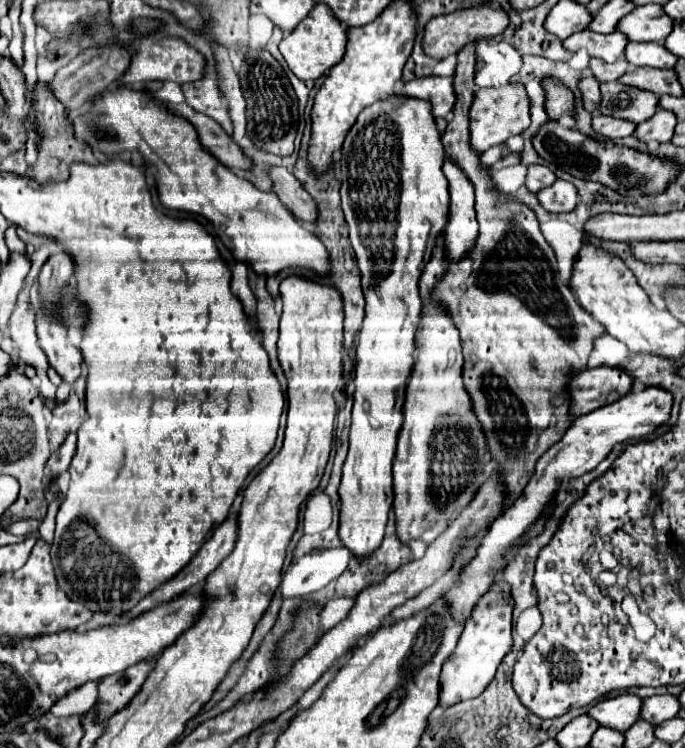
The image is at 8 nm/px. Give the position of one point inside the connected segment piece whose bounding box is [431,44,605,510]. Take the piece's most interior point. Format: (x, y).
(511, 281)

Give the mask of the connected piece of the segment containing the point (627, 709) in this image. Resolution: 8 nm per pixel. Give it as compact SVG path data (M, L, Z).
M621 694L617 698L607 698L597 702L589 708L587 716L593 718L599 726L625 732L635 720L637 712L641 710L641 698L631 694Z

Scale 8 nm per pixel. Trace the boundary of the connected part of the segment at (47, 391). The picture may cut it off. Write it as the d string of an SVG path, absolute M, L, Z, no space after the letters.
M37 370L37 376L41 378L41 394L43 394L45 398L55 398L55 386L49 382L45 370Z

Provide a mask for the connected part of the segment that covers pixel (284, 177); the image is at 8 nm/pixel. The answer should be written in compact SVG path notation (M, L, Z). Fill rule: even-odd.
M271 166L269 168L273 194L283 202L283 206L303 224L313 224L317 218L317 208L313 198L303 190L303 186L297 182L297 178L283 166Z

